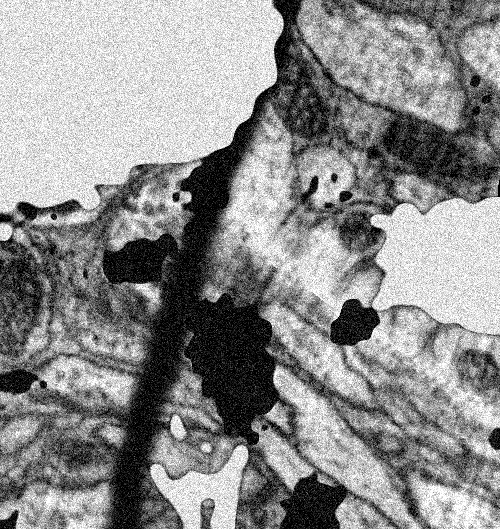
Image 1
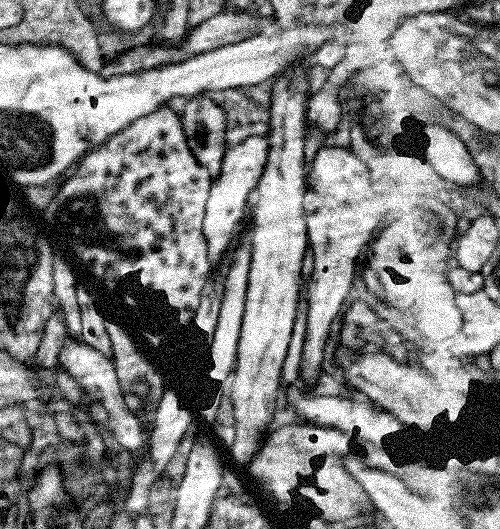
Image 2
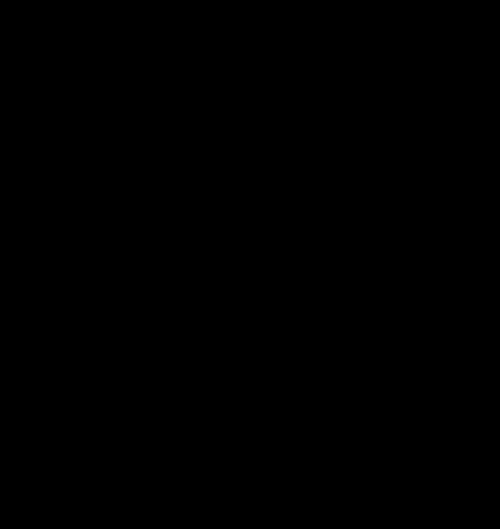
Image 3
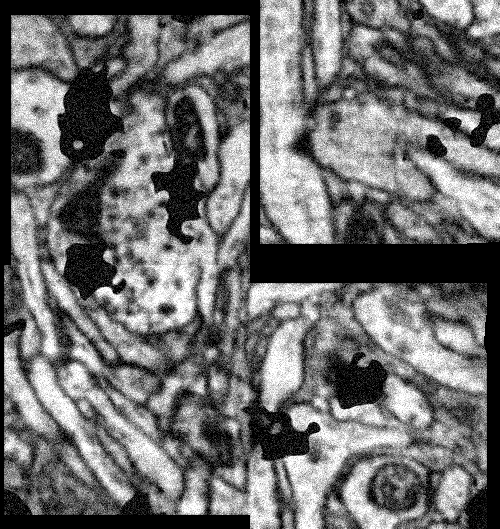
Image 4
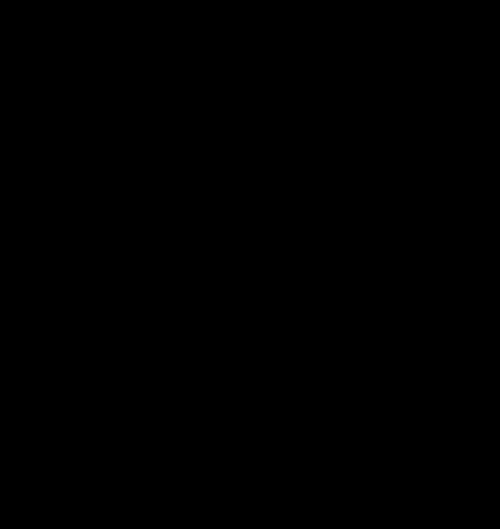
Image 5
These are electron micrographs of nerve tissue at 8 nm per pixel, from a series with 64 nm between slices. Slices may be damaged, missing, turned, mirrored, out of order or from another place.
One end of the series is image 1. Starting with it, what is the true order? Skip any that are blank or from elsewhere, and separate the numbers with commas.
1, 2, 4

